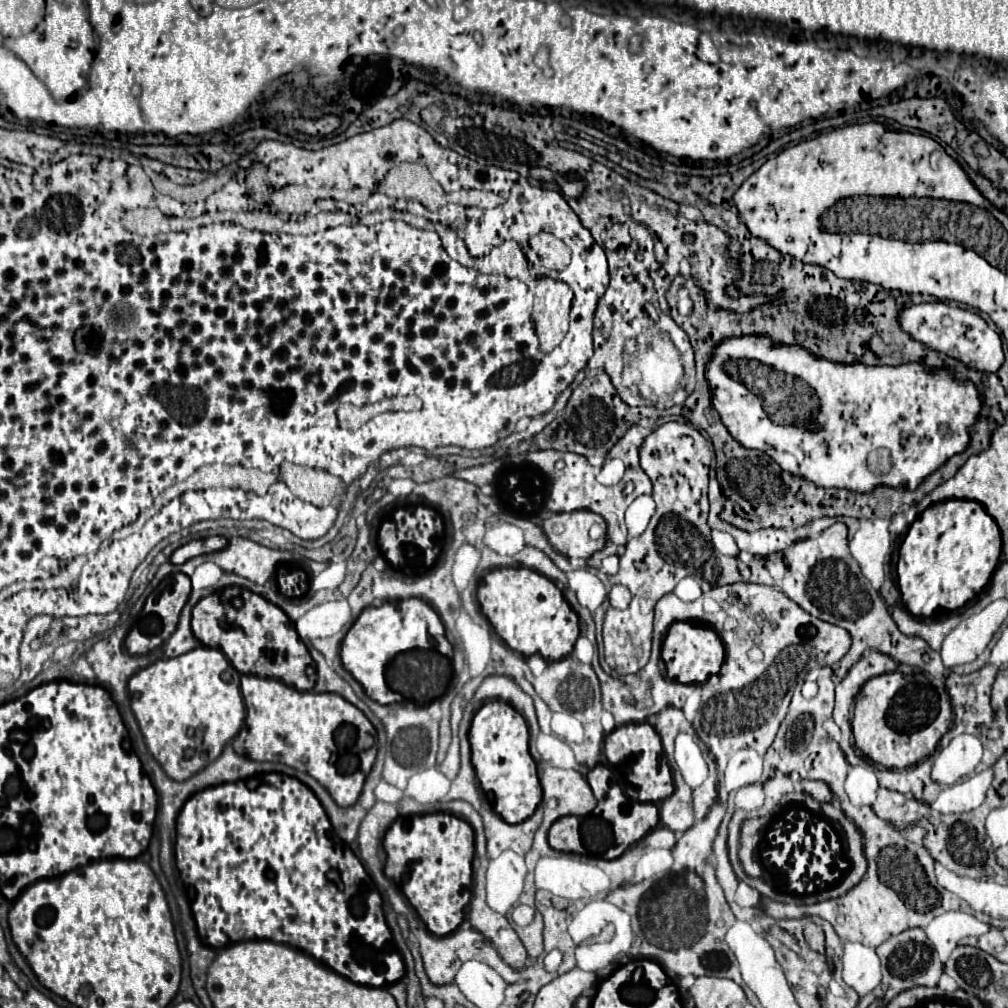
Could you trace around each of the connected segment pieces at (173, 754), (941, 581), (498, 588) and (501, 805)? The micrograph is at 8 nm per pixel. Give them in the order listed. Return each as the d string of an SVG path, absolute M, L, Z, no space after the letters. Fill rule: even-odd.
M197 647L179 657L155 661L131 677L131 709L149 751L171 779L185 781L213 763L241 731L245 703L239 679L241 675L229 659L211 647Z
M949 499L933 503L909 527L899 551L897 581L903 603L917 617L929 617L939 607L957 611L983 591L999 555L999 527L979 501Z
M527 567L493 569L483 575L477 599L497 635L521 655L541 655L545 661L559 661L573 651L579 637L579 615L571 609L561 589L545 575Z
M489 701L473 717L469 741L477 779L485 791L495 795L495 811L507 823L521 823L531 817L543 791L537 777L537 765L529 755L529 729L523 715L505 701Z

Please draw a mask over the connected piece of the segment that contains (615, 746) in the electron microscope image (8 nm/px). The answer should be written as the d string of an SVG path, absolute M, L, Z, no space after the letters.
M629 723L617 727L613 733L605 737L605 755L613 767L625 769L625 793L635 801L659 803L673 793L673 775L663 753L661 737L649 723Z

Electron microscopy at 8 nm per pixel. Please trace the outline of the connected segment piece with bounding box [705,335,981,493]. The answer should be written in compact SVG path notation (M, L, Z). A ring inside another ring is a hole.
M741 335L723 339L713 347L713 355L705 367L705 379L713 391L713 407L721 415L721 421L729 429L729 433L747 449L759 449L769 453L785 471L793 475L801 475L815 485L821 487L845 487L857 493L867 493L873 485L907 485L915 489L927 475L939 469L949 457L967 449L969 443L969 425L977 421L981 415L981 399L979 391L973 383L959 383L951 371L941 369L935 373L927 373L917 363L905 363L899 367L869 367L863 363L833 363L823 357L815 357L809 349L799 345L783 345L773 343L767 335ZM729 357L757 357L757 361L765 361L765 365L775 365L783 373L801 377L807 381L821 403L819 413L811 419L811 423L793 425L793 435L785 435L785 425L775 425L763 411L761 401L745 389L745 385L733 381L725 369L721 369L721 361L729 361Z

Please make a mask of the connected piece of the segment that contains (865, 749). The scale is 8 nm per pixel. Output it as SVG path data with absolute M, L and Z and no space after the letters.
M895 671L871 677L863 685L855 701L851 725L855 745L867 759L887 769L905 769L919 763L923 757L929 757L937 749L951 721L953 709L943 687L931 685L925 677L921 681L915 675Z

